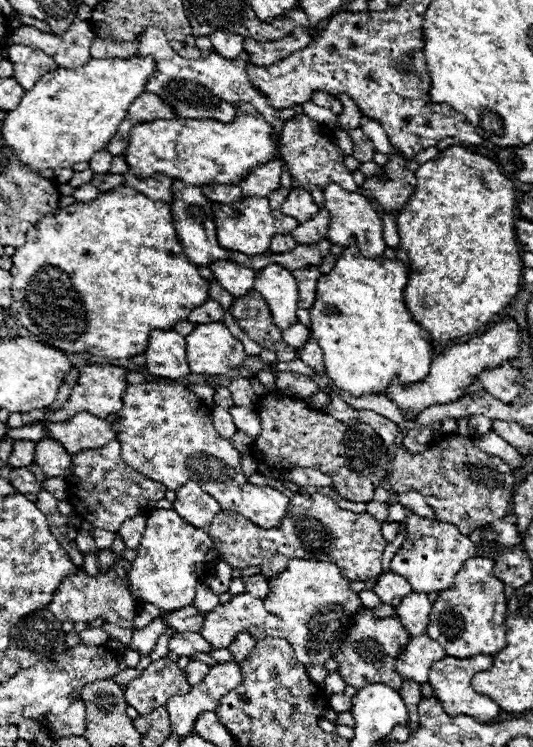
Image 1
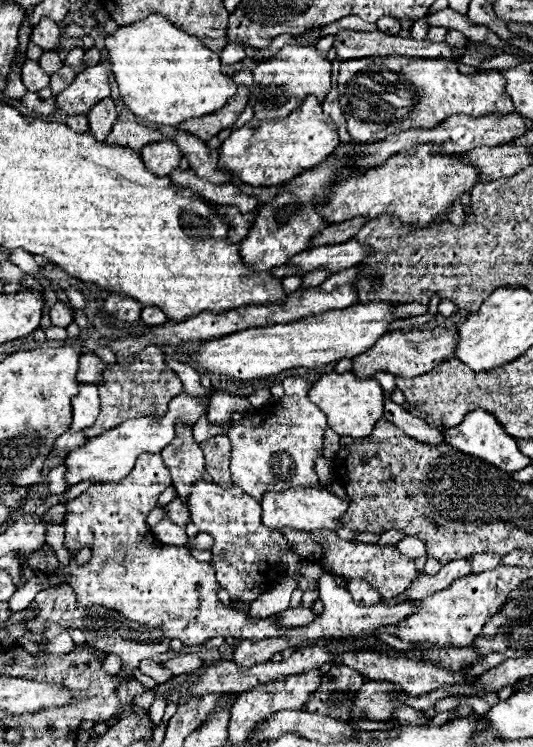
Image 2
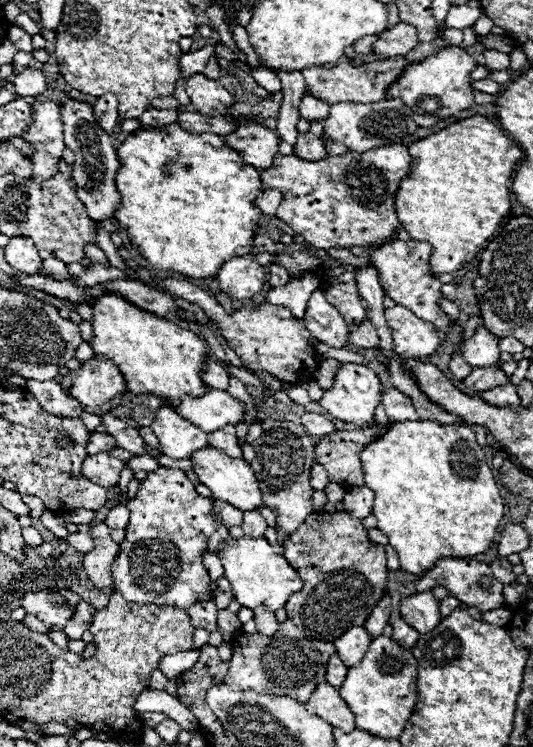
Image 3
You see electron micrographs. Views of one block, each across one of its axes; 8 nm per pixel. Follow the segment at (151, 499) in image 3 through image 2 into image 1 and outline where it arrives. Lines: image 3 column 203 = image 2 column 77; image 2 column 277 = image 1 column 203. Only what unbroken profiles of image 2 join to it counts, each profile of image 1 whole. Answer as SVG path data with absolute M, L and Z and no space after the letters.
M248 592L232 596L228 604L218 604L212 612L206 614L200 634L212 644L212 648L230 648L238 632L244 632L248 626L264 624L268 612L260 598L254 598Z

